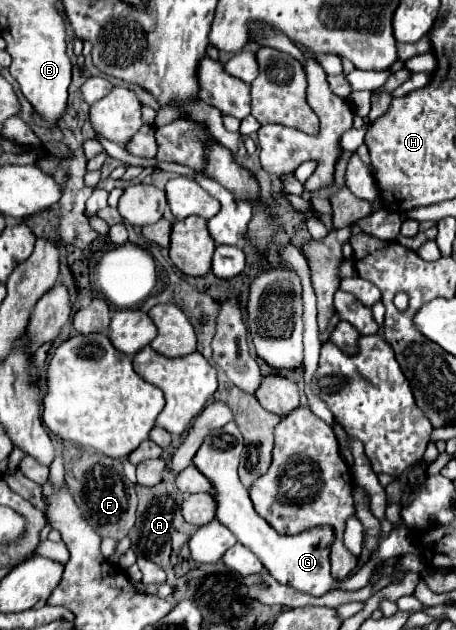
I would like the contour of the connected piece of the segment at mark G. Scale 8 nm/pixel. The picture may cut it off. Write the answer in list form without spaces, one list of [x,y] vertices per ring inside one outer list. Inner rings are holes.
[[[231,421],[225,427],[217,429],[205,437],[193,463],[207,479],[211,479],[211,483],[215,487],[217,519],[233,531],[233,535],[237,537],[239,543],[249,547],[261,559],[265,569],[279,583],[289,585],[295,591],[301,591],[301,593],[307,593],[313,597],[323,597],[325,593],[329,593],[333,589],[355,591],[368,585],[373,569],[379,563],[387,561],[389,557],[421,552],[411,531],[393,529],[391,535],[379,545],[379,549],[360,567],[355,575],[343,581],[333,579],[329,573],[329,545],[333,543],[333,531],[329,527],[313,527],[313,529],[297,533],[297,535],[281,535],[281,533],[273,531],[273,527],[261,515],[257,515],[257,511],[253,509],[253,503],[249,499],[249,491],[241,485],[241,481],[237,477],[239,457],[241,457],[243,449],[245,449],[245,439],[241,439],[241,431],[239,431],[237,423]]]

